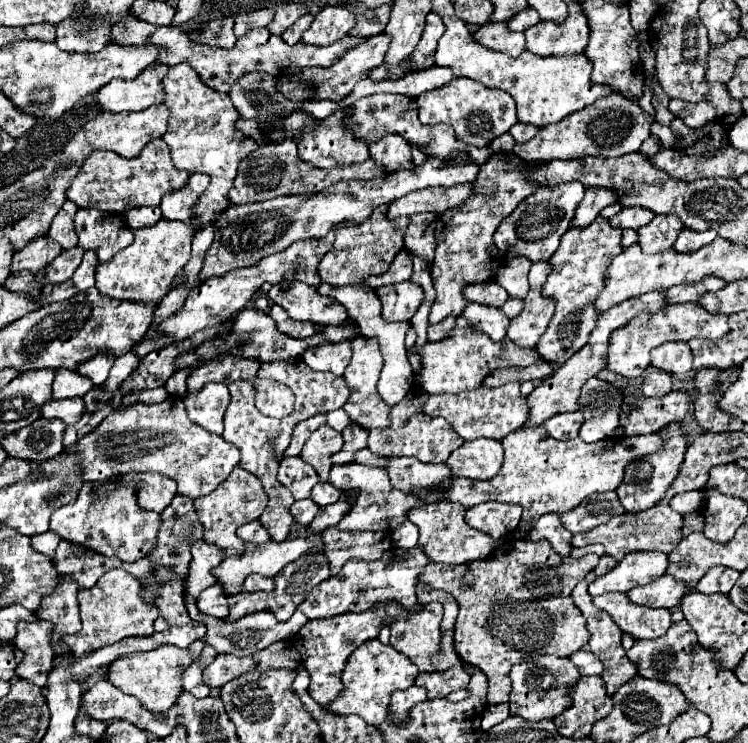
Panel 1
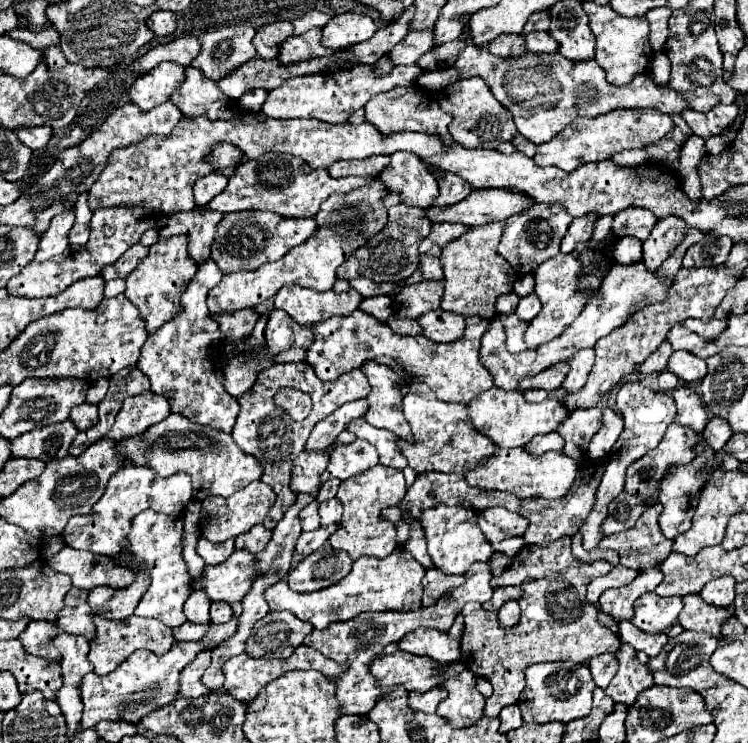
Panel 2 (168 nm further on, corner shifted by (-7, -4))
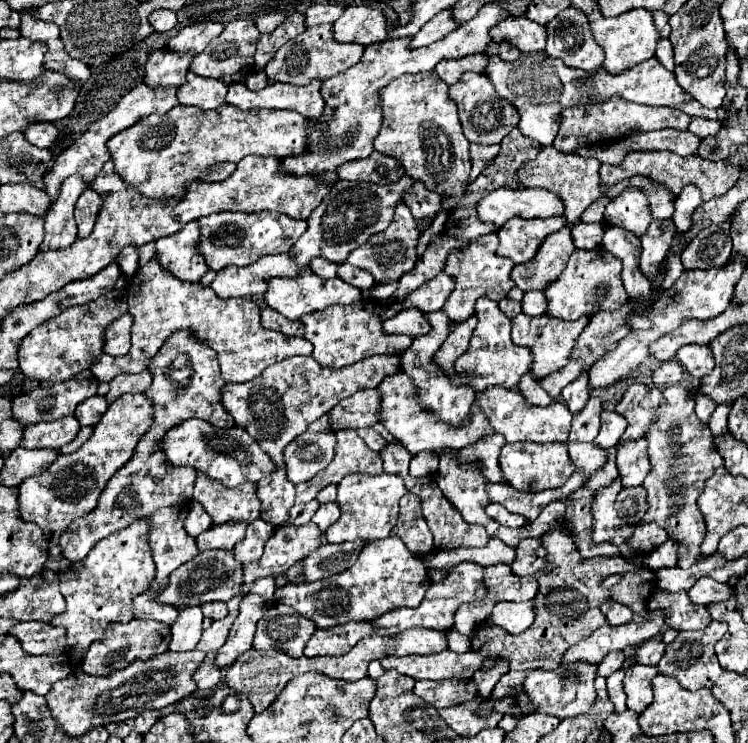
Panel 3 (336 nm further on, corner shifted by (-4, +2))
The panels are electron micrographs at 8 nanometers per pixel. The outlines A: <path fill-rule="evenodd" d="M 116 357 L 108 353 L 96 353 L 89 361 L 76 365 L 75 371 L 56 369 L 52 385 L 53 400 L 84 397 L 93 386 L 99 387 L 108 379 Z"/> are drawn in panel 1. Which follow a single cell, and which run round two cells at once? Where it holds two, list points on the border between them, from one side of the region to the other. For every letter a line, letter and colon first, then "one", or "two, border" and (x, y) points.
A: two, border (75, 371), (85, 375), (94, 384)

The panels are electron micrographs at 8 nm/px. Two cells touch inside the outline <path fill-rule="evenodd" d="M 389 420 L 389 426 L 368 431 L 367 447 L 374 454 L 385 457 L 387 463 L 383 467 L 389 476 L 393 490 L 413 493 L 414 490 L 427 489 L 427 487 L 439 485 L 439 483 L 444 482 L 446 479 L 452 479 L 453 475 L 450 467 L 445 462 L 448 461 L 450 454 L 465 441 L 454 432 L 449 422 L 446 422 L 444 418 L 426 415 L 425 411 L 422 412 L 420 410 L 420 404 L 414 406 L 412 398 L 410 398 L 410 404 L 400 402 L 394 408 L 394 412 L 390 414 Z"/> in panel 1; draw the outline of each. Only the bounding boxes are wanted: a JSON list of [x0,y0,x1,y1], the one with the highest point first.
[[367,398,465,465],[383,457,452,493]]

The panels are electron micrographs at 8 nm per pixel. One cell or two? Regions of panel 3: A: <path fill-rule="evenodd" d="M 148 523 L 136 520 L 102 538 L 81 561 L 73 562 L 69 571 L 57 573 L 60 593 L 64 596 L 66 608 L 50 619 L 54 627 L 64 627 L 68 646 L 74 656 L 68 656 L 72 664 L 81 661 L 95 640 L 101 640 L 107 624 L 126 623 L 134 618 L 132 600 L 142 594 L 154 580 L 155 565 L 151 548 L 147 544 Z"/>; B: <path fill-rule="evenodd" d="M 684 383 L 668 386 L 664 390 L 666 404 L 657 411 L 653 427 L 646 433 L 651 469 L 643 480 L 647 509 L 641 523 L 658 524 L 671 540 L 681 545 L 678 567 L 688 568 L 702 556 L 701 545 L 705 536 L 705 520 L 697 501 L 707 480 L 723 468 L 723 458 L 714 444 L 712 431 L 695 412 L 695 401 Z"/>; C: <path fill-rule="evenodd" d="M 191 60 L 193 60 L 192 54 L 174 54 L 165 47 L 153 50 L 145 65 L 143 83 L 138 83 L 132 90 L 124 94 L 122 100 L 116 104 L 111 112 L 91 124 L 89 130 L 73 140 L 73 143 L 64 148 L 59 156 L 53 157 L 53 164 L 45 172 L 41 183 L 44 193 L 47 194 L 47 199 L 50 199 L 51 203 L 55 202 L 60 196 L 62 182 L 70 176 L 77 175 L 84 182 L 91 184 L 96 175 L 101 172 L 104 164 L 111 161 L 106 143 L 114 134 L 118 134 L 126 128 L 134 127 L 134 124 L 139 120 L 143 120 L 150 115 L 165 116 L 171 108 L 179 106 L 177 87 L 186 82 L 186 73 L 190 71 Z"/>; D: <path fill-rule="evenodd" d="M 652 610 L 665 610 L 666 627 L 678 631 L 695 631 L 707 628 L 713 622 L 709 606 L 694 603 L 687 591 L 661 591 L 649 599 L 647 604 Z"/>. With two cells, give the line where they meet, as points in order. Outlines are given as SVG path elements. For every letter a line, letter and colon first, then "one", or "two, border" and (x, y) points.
A: one
B: one
C: two, border (142, 83), (154, 89), (158, 87), (176, 87)
D: one

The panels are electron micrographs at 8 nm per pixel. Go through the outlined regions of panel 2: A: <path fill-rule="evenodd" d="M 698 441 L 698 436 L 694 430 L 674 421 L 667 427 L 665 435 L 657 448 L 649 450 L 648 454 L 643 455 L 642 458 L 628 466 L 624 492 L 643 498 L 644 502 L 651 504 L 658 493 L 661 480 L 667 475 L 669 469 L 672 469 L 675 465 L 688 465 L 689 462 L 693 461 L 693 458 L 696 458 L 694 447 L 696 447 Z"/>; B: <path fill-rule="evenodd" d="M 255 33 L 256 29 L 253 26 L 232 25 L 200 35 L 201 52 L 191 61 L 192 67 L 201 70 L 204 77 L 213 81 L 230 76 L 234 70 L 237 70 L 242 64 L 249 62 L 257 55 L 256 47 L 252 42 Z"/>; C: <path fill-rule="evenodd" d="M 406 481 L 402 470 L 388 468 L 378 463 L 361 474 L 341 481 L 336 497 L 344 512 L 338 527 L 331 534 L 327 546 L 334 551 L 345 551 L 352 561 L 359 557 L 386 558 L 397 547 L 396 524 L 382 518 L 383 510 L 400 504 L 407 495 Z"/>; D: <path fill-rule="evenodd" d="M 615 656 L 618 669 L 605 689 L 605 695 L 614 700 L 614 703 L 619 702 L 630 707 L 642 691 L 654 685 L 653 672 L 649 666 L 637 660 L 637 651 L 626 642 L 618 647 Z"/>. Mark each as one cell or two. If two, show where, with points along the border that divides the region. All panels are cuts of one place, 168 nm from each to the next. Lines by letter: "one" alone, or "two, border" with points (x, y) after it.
A: one
B: one
C: one
D: one

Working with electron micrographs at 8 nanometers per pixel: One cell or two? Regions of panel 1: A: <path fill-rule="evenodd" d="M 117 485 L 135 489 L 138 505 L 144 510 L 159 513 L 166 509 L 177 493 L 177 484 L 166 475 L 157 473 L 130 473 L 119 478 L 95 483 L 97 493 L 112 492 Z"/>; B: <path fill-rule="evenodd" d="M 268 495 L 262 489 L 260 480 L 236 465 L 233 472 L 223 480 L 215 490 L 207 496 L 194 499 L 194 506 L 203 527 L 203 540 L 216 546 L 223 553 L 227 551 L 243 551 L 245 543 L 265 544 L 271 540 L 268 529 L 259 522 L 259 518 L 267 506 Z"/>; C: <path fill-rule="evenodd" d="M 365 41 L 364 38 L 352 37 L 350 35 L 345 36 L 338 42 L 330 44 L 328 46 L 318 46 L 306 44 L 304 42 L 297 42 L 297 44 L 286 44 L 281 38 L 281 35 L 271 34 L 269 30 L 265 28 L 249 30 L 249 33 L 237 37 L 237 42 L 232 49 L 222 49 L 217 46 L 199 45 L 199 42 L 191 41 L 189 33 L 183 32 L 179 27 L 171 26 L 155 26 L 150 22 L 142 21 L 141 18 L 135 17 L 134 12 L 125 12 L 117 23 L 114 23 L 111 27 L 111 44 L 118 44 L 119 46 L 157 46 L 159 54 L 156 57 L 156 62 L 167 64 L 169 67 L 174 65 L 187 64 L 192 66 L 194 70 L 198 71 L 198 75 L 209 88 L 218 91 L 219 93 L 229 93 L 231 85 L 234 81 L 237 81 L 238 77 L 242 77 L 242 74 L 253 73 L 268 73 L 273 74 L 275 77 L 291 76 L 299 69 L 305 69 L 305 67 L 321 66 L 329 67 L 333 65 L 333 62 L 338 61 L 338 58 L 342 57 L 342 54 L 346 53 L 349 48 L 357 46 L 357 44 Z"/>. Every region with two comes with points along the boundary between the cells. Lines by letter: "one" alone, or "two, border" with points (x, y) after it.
A: one
B: two, border (258, 519), (248, 521), (235, 530), (235, 533), (245, 542)
C: one

